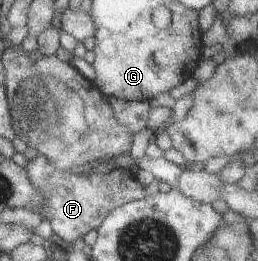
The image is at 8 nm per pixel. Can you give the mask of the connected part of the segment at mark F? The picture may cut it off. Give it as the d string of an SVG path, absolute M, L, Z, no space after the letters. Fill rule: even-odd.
M42 155L27 161L23 167L29 183L41 193L42 205L35 213L49 222L52 233L68 245L91 230L96 230L109 211L124 203L145 197L144 186L137 182L129 169L112 169L105 173L82 175L72 171L55 169Z

